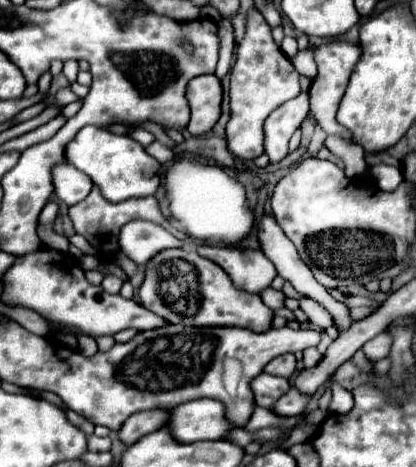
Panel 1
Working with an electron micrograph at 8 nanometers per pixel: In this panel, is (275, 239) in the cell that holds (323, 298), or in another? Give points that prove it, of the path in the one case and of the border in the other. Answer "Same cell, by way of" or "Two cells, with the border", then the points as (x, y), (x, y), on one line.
Same cell, by way of (293, 270)

